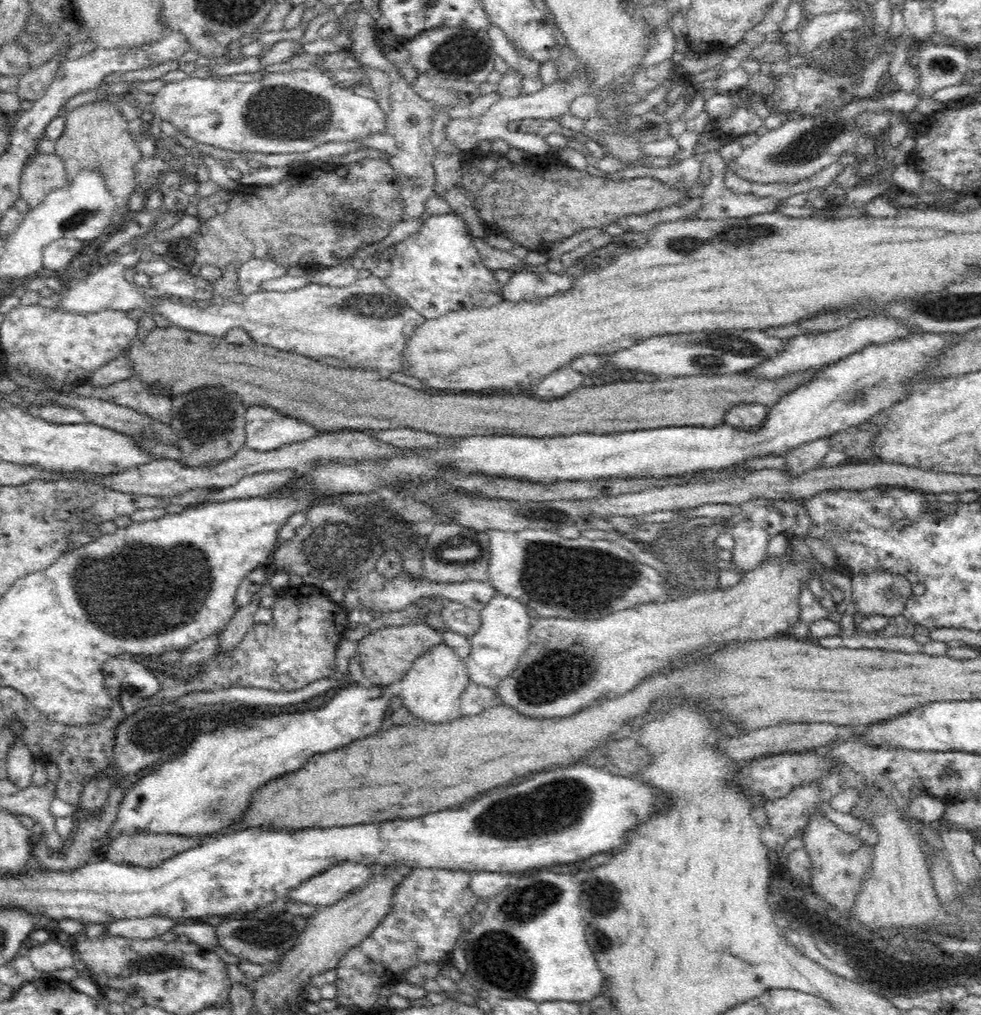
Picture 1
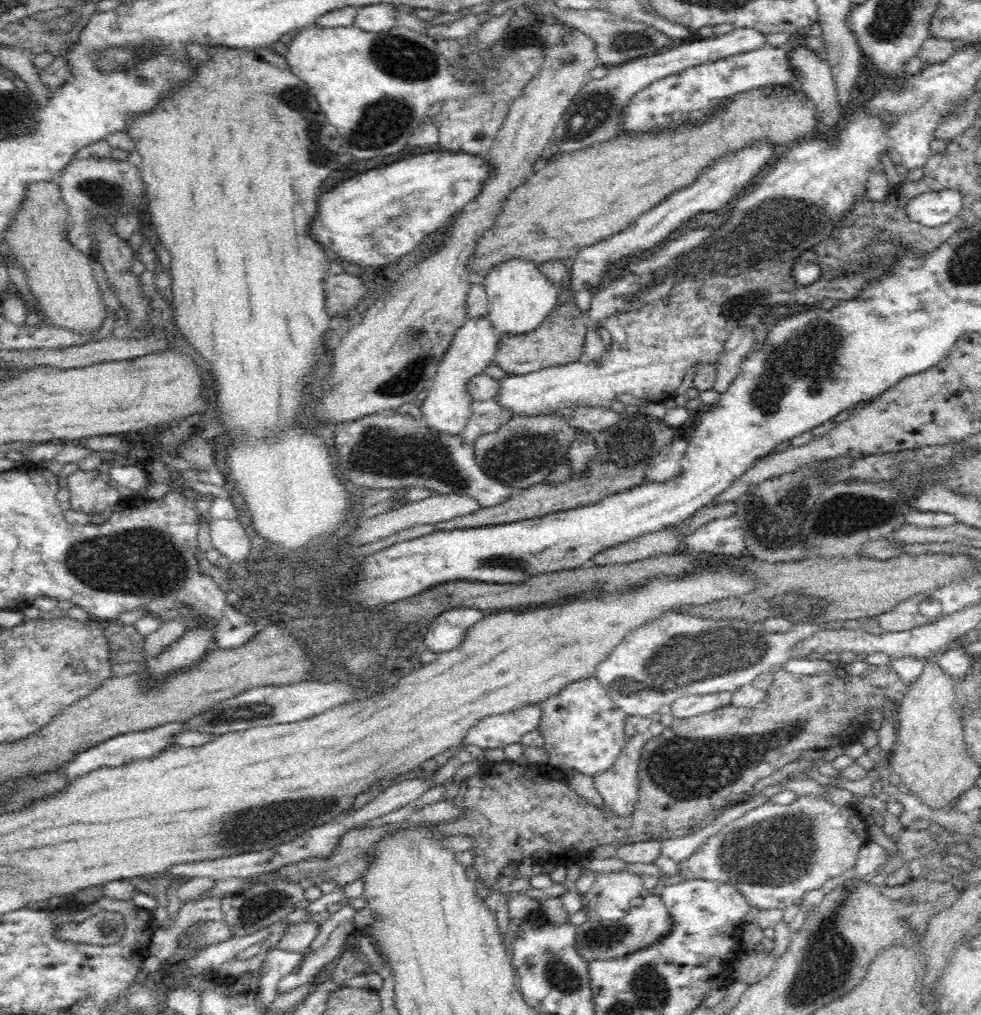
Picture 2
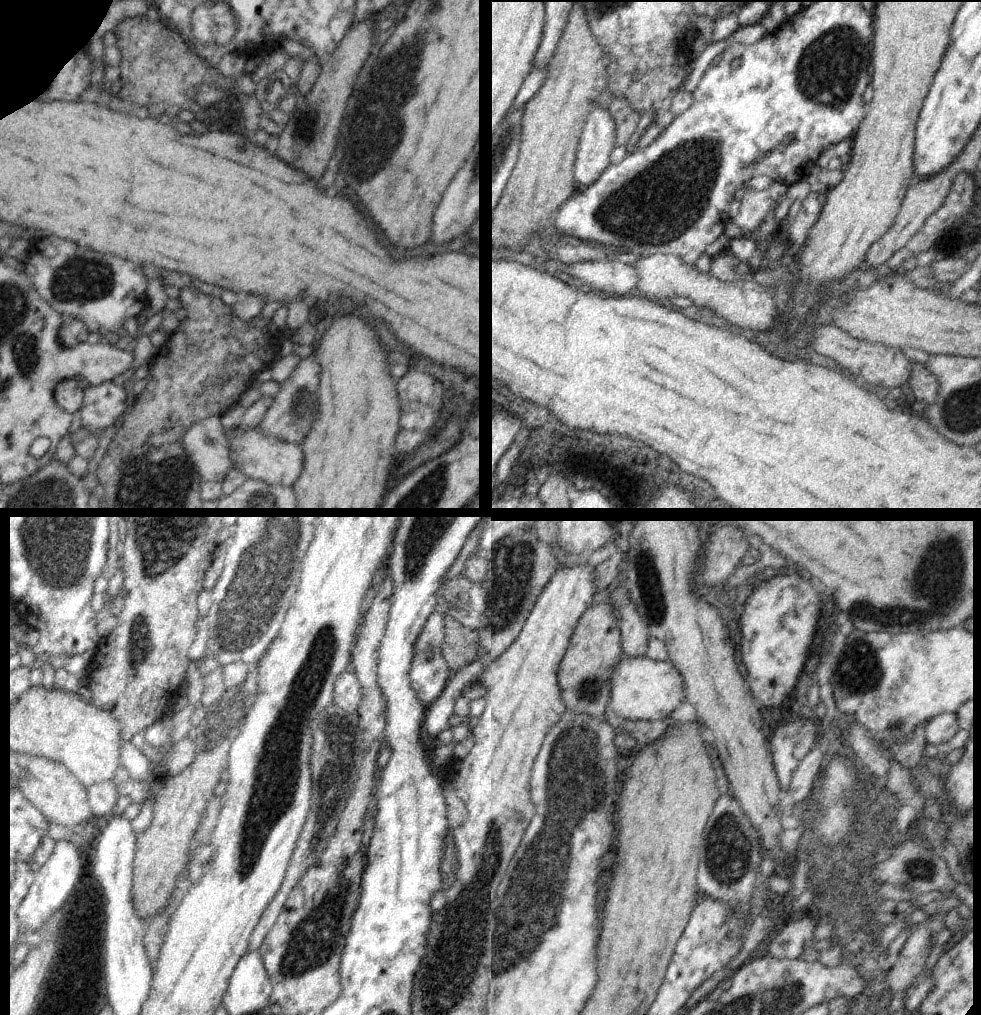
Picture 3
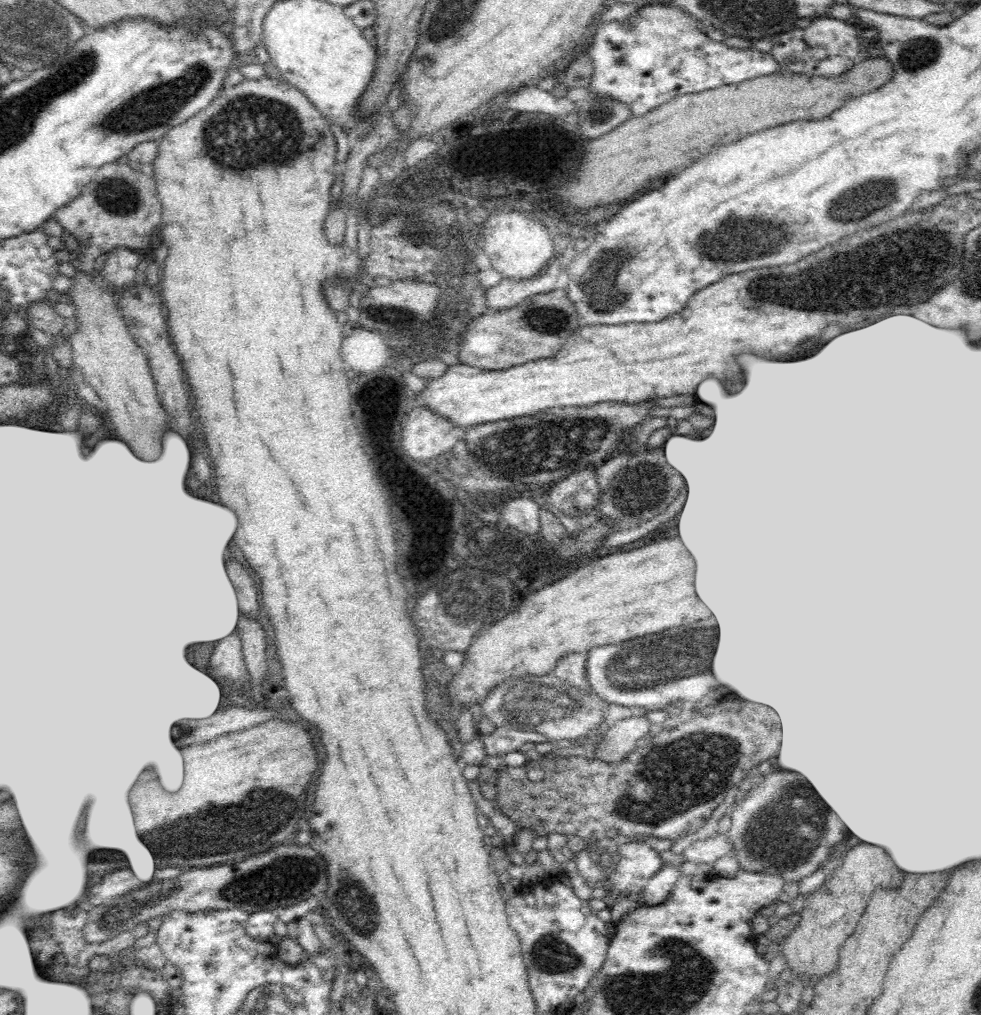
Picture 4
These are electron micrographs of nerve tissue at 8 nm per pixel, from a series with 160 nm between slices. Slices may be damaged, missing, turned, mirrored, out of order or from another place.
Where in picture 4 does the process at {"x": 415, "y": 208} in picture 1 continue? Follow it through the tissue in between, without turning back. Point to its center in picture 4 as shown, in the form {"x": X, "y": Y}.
{"x": 621, "y": 740}

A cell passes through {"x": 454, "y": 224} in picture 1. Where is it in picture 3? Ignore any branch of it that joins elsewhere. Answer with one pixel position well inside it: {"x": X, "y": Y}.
{"x": 274, "y": 462}

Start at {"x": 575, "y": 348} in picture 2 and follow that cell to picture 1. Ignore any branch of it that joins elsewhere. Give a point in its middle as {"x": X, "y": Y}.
{"x": 385, "y": 656}

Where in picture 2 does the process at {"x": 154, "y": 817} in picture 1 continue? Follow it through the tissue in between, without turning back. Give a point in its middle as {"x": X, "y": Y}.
{"x": 718, "y": 186}

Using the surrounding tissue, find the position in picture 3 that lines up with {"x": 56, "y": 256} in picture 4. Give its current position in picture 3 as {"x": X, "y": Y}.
{"x": 958, "y": 324}

